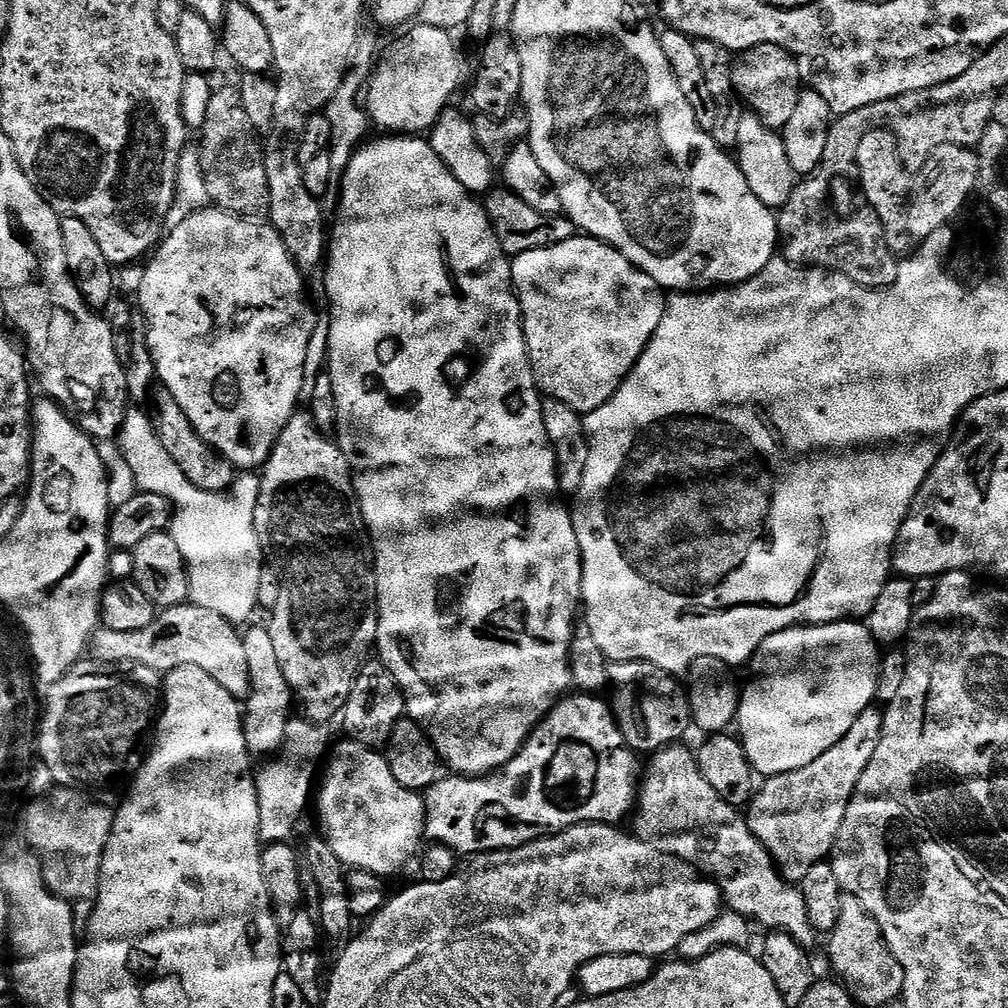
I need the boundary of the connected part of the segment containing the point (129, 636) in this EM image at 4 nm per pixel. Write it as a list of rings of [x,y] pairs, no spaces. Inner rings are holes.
[[[204,602],[192,603],[174,604],[157,611],[152,626],[139,631],[123,632],[97,627],[90,641],[91,659],[98,664],[117,666],[129,662],[140,666],[161,664],[164,670],[178,668],[181,664],[197,664],[199,668],[205,668],[213,676],[223,677],[228,682],[233,682],[240,675],[243,677],[247,673],[248,662],[244,637],[239,631],[236,633],[237,625],[219,607]]]

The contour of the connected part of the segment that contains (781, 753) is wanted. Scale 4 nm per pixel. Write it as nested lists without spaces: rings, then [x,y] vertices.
[[[856,618],[829,620],[832,620],[829,624],[799,622],[782,628],[770,634],[770,638],[766,638],[766,642],[756,649],[756,673],[740,697],[738,725],[749,758],[757,769],[765,773],[789,772],[810,766],[814,758],[822,758],[830,746],[839,742],[876,700],[882,667],[882,651],[877,637],[867,623],[859,624]]]

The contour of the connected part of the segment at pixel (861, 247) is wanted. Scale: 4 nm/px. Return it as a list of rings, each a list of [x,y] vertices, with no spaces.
[[[827,163],[805,176],[808,177],[797,183],[782,204],[782,232],[786,244],[788,240],[792,247],[791,255],[812,266],[839,266],[857,273],[869,272],[880,282],[895,280],[900,273],[901,261],[896,260],[888,245],[888,236],[880,225],[879,211],[862,210],[862,214],[848,214],[844,208],[834,208],[830,204],[830,166]]]

